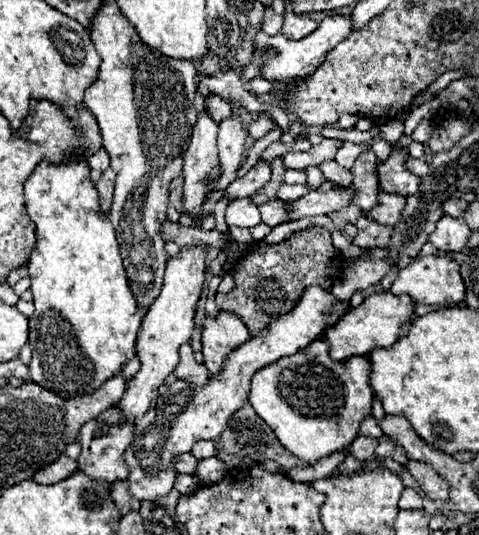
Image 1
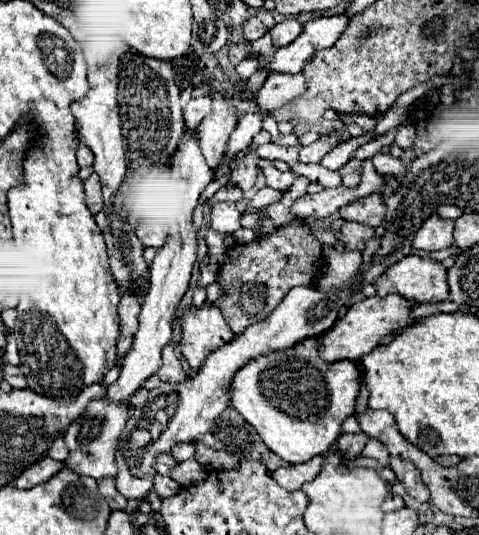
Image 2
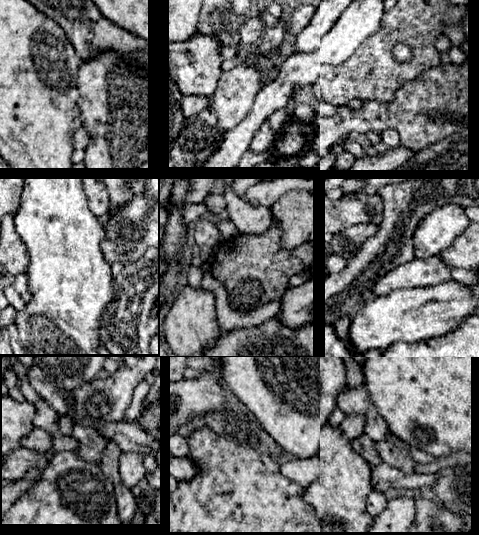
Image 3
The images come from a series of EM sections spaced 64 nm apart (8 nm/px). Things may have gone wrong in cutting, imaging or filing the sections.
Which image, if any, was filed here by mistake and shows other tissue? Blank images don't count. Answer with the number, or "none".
none

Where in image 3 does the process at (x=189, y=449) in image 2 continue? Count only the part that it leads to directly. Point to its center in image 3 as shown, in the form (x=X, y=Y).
(x=178, y=446)

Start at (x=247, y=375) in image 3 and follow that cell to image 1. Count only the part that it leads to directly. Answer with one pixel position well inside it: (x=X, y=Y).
(x=315, y=405)

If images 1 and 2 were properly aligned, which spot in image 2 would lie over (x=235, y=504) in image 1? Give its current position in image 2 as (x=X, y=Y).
(x=221, y=507)

